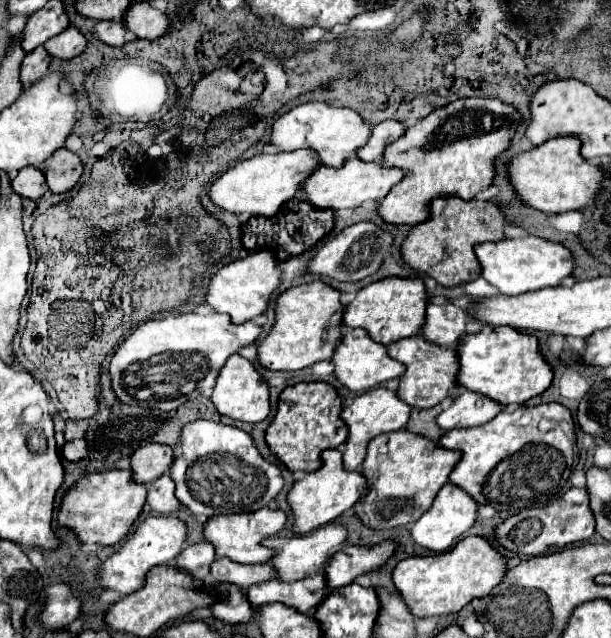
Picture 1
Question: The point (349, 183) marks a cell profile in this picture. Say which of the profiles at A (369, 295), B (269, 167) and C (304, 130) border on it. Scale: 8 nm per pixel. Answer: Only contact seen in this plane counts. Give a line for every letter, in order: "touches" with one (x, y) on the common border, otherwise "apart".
A: apart
B: touches (306, 177)
C: touches (336, 166)

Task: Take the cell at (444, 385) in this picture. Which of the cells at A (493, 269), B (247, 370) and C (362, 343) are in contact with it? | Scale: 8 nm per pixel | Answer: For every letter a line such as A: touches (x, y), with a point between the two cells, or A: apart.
A: apart
B: apart
C: touches (395, 360)

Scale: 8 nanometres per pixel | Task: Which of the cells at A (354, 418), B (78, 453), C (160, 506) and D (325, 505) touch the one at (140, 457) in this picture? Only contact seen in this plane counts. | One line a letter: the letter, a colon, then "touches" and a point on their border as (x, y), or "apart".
A: apart
B: apart
C: touches (156, 477)
D: apart

